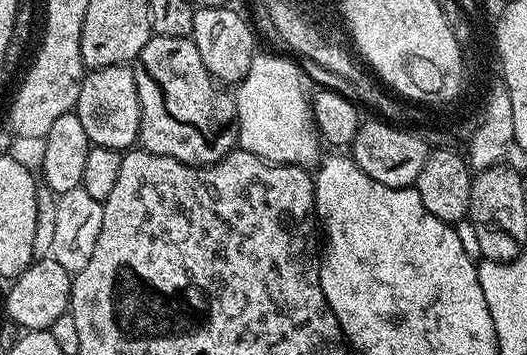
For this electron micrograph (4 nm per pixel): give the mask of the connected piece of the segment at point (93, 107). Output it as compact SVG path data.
M131 65L107 66L85 73L80 84L74 113L82 120L86 136L92 146L114 148L121 152L137 145L140 137L142 100L138 96L138 74Z

